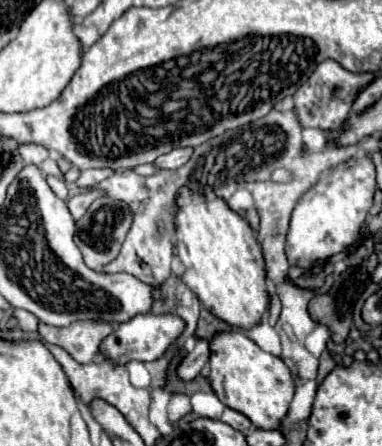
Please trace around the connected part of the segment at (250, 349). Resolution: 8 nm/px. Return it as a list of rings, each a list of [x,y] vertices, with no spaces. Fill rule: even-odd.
[[[236,329],[214,335],[208,381],[226,407],[244,413],[258,429],[278,429],[280,421],[288,415],[296,391],[296,375],[290,365],[262,351],[252,339]]]

